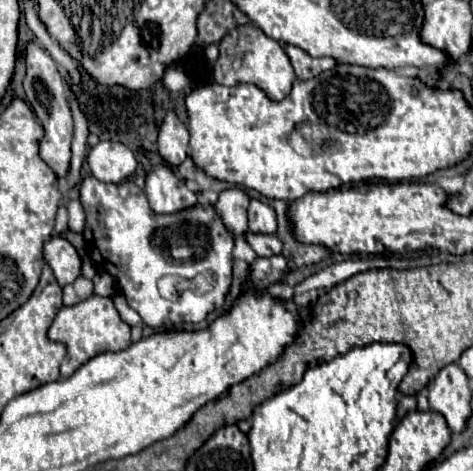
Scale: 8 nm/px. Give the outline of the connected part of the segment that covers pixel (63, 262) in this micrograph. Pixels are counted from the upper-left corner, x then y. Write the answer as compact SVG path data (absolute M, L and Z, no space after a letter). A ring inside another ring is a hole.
M52 236L44 244L44 256L46 256L50 268L54 270L54 276L60 282L60 286L72 284L82 274L80 272L82 260L80 260L76 248L66 238Z

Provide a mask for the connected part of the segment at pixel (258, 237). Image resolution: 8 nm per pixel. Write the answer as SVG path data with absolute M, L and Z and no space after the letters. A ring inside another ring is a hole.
M246 232L246 240L252 246L252 250L258 256L272 256L272 254L280 254L282 252L282 244L276 236L270 234L254 234L254 232Z

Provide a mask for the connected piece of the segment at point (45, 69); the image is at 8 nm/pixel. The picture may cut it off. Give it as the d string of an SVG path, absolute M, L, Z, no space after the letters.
M28 40L26 42L26 78L24 78L24 90L26 90L26 100L30 102L32 110L36 112L40 124L44 126L46 136L40 142L40 158L58 174L58 176L66 176L68 172L68 162L70 162L70 142L72 142L72 132L74 132L74 124L72 124L72 114L68 108L68 100L66 100L66 86L64 80L60 76L60 72L56 70L54 60L50 58L50 54L44 50L42 44Z

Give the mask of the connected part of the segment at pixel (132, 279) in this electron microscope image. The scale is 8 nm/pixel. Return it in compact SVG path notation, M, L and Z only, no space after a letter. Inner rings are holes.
M94 176L80 182L80 202L86 210L84 240L90 248L92 260L98 270L106 270L116 278L120 292L148 326L162 328L202 322L208 312L224 304L232 282L234 236L224 226L214 206L204 206L198 202L174 214L156 214L150 208L146 194L134 184L134 180L104 184ZM168 274L178 274L186 280L204 274L212 288L206 294L184 290L178 302L164 300L158 294L156 282Z

